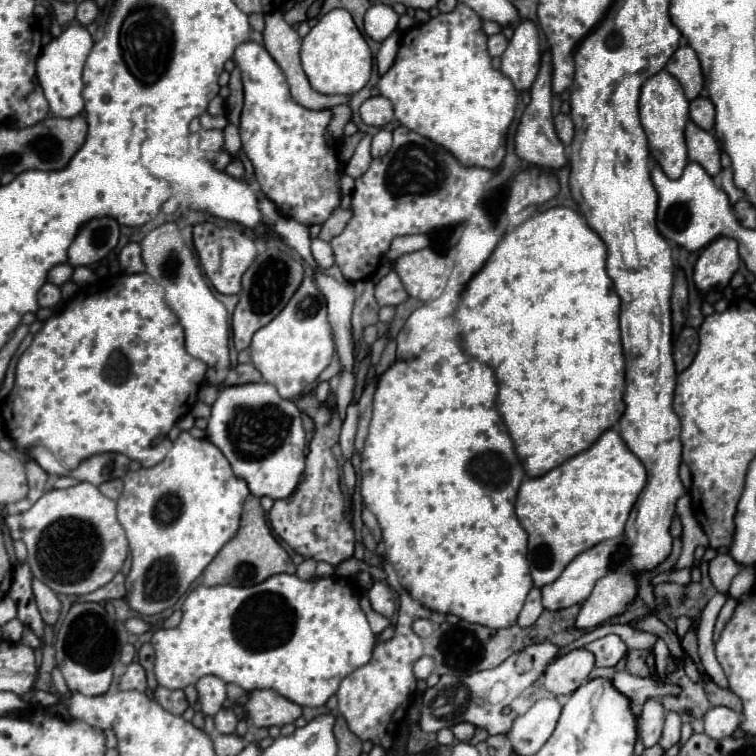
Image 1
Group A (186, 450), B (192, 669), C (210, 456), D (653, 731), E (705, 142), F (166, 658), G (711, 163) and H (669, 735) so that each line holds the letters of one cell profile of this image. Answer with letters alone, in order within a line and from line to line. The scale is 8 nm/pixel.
A C
B F
D
E G
H

